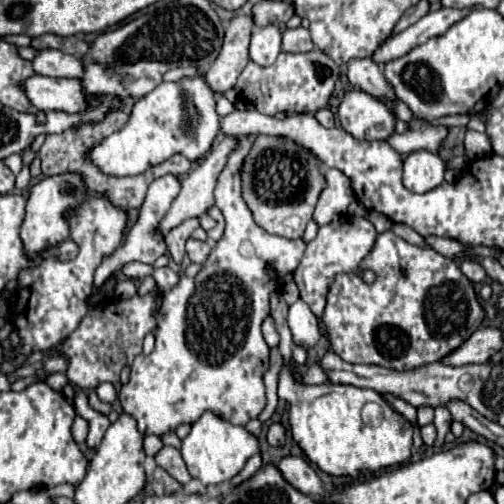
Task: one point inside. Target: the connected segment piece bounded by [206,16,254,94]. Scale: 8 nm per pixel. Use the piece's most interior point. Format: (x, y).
(222, 75)

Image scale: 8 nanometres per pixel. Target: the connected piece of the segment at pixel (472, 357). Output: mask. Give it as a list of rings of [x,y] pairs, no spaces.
[[[478,328],[466,342],[446,354],[440,362],[446,366],[466,366],[486,362],[494,350],[502,346],[502,332],[496,328]]]

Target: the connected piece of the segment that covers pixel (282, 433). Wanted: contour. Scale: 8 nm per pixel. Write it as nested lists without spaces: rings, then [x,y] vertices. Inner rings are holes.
[[[280,422],[270,424],[270,428],[268,428],[268,444],[270,446],[284,446],[284,440],[286,440],[286,428]]]

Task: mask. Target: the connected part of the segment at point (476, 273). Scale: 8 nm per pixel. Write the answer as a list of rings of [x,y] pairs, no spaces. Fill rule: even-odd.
[[[464,260],[460,262],[460,270],[466,274],[466,278],[470,278],[472,282],[486,282],[488,280],[488,274],[484,272],[484,268],[474,262],[474,260]]]

